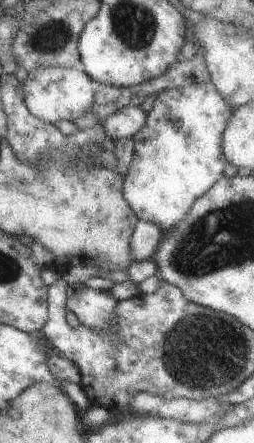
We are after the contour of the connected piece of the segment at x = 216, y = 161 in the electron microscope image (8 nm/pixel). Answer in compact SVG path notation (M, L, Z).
M211 80L188 83L156 93L153 108L147 114L144 126L131 136L134 141L133 159L123 182L124 198L139 220L155 223L162 232L173 229L189 213L194 201L223 177L228 162L221 148L222 135L232 113L232 106L218 94Z

